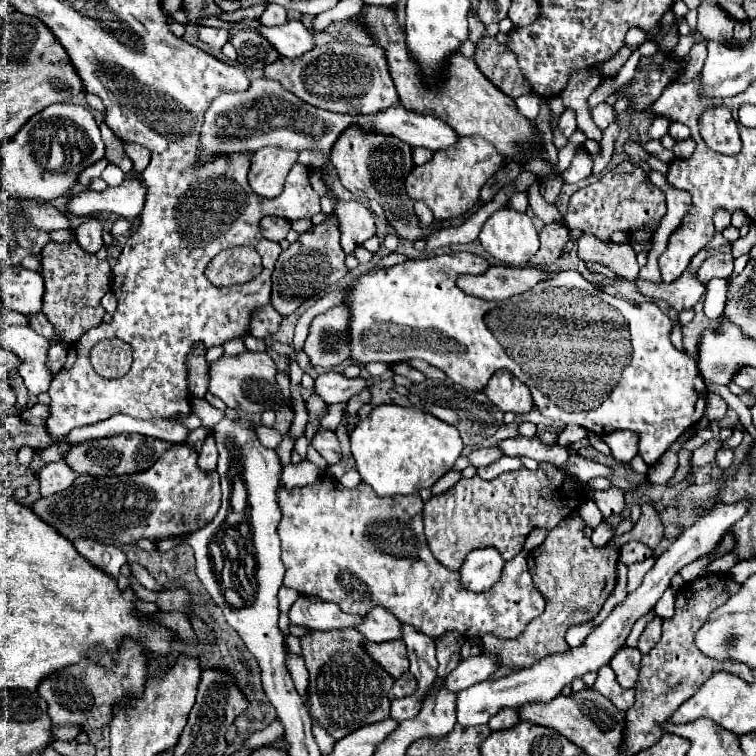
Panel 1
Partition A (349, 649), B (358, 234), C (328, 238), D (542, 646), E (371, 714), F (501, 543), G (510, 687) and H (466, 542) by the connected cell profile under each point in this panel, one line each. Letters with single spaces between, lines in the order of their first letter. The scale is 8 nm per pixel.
A E
B
C
D
F H
G

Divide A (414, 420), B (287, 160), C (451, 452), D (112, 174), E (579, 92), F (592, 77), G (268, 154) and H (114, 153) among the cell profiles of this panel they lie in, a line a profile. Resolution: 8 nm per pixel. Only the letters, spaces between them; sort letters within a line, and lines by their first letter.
A C
B G
D
E F
H

